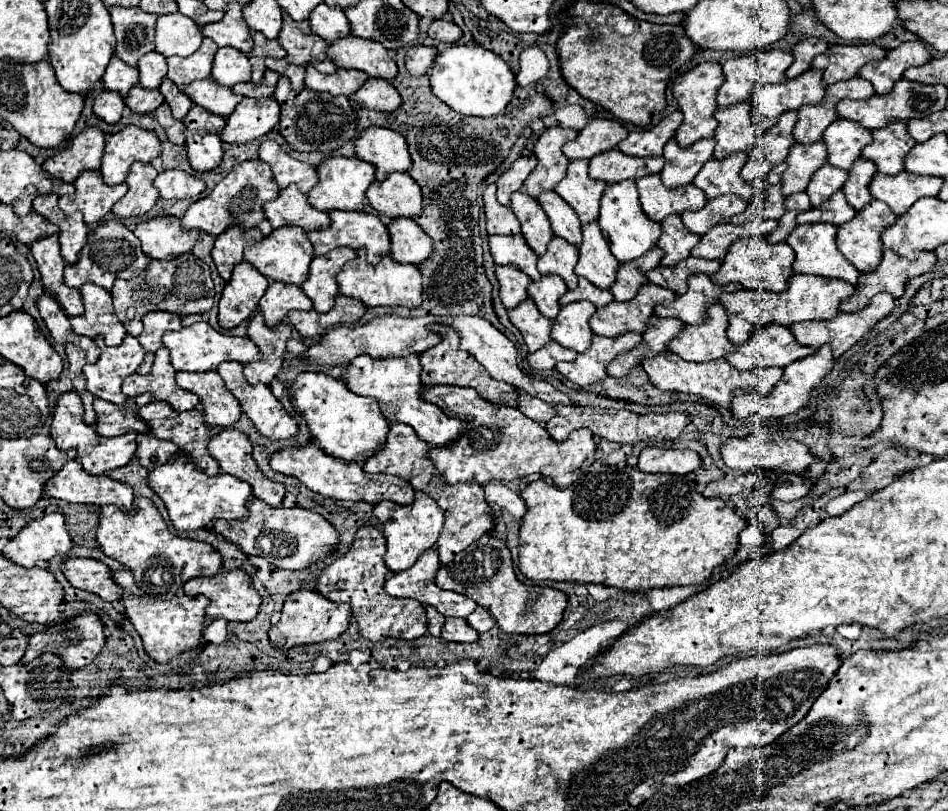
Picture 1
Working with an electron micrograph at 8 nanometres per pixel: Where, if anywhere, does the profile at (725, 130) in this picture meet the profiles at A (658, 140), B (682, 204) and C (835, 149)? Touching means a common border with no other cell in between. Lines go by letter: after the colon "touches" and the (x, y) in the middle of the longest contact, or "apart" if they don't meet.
A: apart
B: apart
C: apart

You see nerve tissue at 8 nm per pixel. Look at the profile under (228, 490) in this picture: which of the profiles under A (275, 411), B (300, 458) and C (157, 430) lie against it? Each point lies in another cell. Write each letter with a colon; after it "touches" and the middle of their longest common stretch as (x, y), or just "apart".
A: apart
B: apart
C: touches (196, 466)

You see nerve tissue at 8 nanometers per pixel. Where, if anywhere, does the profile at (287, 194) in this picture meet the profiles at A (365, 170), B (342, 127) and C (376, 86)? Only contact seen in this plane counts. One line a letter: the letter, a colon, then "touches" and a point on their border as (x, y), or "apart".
A: touches (313, 206)
B: apart
C: apart

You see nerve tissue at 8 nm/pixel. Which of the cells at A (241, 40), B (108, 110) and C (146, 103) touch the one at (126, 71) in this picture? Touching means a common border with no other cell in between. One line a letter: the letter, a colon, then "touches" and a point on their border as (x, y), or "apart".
A: apart
B: touches (115, 92)
C: touches (129, 89)

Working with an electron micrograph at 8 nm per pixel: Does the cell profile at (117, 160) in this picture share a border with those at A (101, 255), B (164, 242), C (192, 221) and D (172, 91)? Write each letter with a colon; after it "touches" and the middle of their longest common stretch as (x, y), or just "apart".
A: apart
B: apart
C: apart
D: apart

